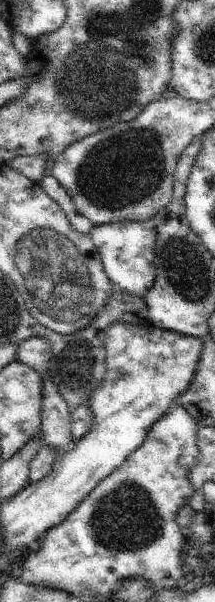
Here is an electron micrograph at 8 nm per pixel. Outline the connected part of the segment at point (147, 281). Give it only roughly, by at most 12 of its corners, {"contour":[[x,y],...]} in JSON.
{"contour":[[154,221],[93,226],[113,287],[140,298],[156,278]]}

